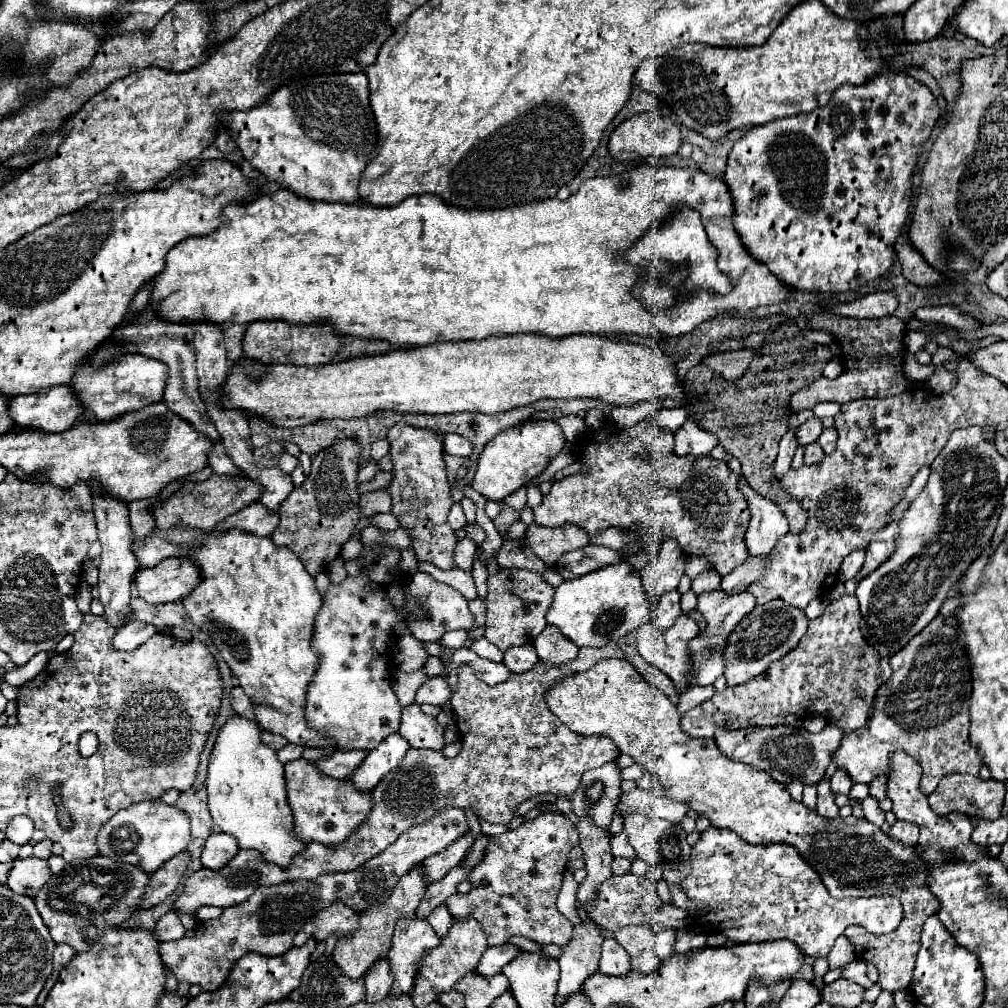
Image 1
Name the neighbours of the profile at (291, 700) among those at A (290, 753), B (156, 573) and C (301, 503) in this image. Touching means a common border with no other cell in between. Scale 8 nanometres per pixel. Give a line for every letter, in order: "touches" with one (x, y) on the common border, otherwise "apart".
A: touches (297, 744)
B: touches (201, 577)
C: touches (293, 553)

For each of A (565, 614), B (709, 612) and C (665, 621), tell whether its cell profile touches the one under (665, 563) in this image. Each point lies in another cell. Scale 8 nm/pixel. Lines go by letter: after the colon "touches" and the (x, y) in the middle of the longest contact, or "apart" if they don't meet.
A: touches (644, 589)
B: apart
C: touches (665, 594)

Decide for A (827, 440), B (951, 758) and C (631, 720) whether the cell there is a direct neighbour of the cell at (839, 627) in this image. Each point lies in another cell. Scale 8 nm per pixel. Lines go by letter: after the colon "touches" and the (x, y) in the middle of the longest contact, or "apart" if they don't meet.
A: apart
B: touches (872, 708)
C: touches (689, 734)

